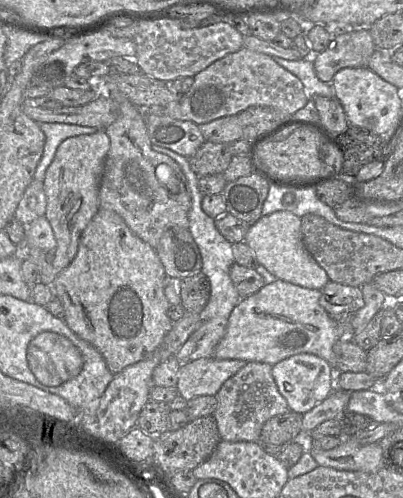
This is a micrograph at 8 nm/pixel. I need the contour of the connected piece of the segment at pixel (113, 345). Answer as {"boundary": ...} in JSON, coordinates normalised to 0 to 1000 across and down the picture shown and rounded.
{"boundary":[[[248,420],[203,466],[186,518],[139,554],[129,578],[159,612],[164,653],[233,695],[288,753],[382,707],[427,661],[429,647],[417,635],[424,610],[407,588],[414,560],[387,500],[337,474],[295,430]]]}

